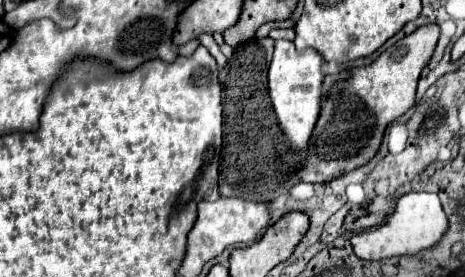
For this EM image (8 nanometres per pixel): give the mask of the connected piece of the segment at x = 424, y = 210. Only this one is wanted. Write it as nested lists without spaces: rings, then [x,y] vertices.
[[[421,191],[419,193],[405,193],[399,197],[395,211],[385,221],[385,225],[381,225],[375,231],[365,231],[365,233],[353,235],[351,245],[353,245],[353,251],[359,259],[381,261],[387,257],[415,255],[423,249],[429,249],[443,237],[445,231],[447,231],[447,217],[445,217],[441,201],[435,193],[421,193]]]

